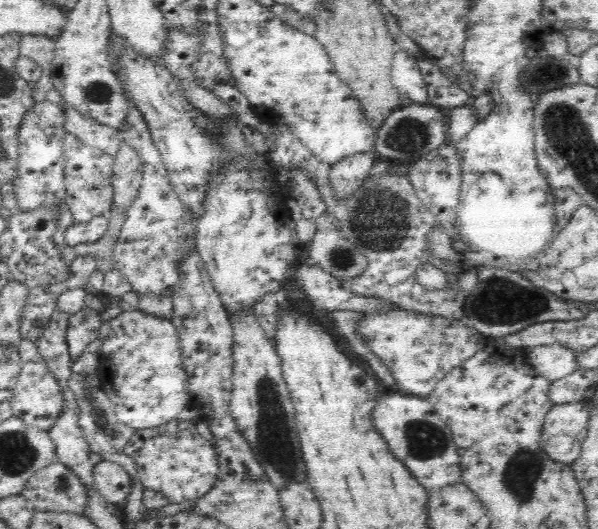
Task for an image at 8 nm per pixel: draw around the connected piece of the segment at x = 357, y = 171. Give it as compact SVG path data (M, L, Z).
M374 152L355 153L343 157L340 161L333 163L330 169L330 184L335 191L335 197L342 201L346 197L352 197L368 177L374 165Z

